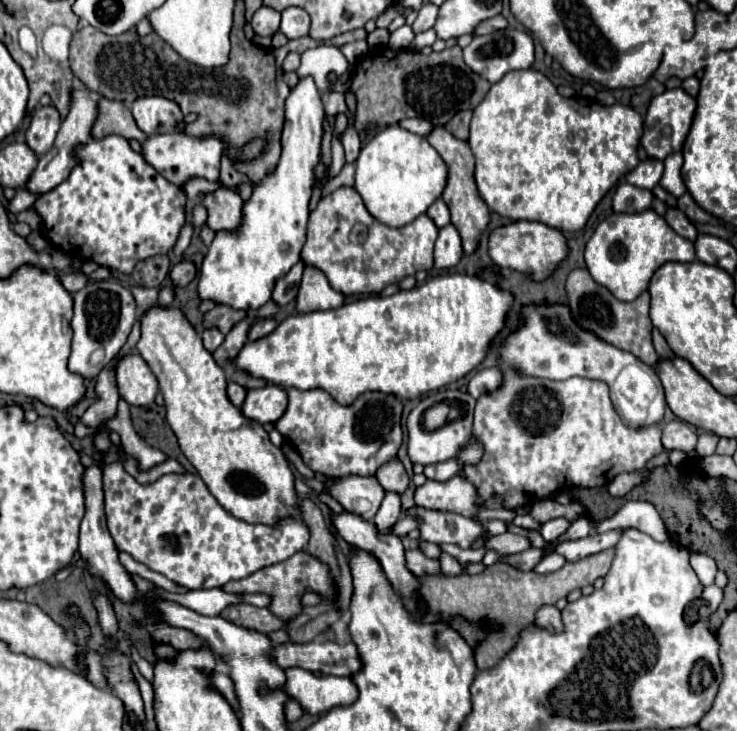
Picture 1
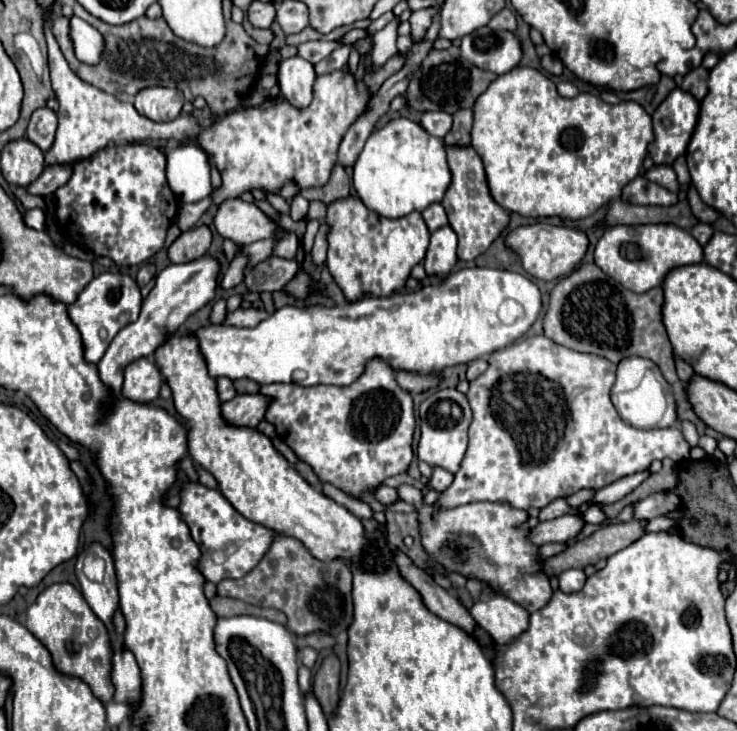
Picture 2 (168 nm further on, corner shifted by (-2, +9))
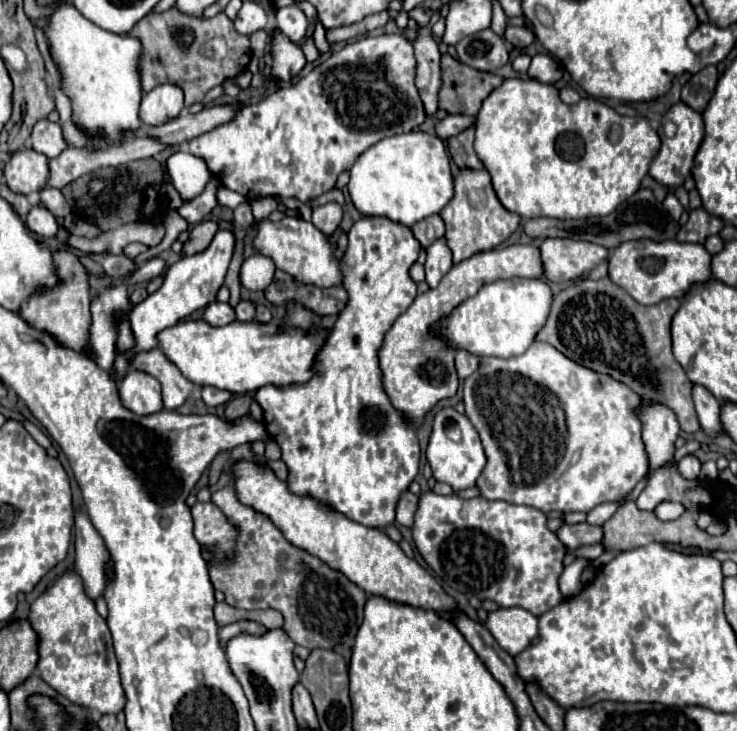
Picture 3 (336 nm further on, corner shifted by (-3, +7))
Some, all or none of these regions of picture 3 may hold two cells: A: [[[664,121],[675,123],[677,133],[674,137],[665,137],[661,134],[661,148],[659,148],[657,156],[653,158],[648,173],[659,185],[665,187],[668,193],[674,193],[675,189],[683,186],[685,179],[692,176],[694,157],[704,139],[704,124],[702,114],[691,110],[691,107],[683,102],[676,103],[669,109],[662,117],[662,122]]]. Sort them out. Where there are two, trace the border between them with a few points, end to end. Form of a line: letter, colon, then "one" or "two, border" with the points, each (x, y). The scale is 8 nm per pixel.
A: one

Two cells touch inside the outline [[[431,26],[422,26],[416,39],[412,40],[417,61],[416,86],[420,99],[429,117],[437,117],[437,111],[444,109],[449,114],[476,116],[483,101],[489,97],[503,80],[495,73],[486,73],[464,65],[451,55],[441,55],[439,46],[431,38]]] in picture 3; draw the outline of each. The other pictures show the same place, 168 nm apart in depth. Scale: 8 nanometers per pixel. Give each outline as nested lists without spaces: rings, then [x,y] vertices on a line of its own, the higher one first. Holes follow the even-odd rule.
[[[422,26],[416,39],[412,40],[417,61],[416,86],[429,117],[437,117],[439,91],[442,87],[441,53],[431,38],[431,26]]]
[[[449,54],[441,57],[441,71],[439,108],[449,114],[476,116],[483,101],[504,80],[495,73],[486,73],[464,65]]]

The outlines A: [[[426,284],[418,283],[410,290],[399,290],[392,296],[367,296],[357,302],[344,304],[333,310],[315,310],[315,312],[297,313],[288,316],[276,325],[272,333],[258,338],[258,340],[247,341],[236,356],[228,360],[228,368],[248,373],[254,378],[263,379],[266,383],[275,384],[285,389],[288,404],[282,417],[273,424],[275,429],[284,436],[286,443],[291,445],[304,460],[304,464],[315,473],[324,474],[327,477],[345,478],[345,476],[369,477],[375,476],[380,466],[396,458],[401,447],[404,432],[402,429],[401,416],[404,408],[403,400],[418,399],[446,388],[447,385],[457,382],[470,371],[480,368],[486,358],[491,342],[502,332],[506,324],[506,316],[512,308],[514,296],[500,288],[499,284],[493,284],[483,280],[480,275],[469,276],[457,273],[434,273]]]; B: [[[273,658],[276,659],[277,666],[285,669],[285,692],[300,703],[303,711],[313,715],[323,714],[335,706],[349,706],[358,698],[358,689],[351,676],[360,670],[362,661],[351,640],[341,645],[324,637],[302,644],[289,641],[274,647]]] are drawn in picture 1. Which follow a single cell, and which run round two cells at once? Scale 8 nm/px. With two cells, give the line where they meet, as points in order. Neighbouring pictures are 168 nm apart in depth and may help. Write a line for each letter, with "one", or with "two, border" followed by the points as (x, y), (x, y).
A: two, border (285, 389), (320, 387), (343, 405), (348, 405), (366, 390), (384, 391), (403, 399)
B: two, border (285, 669), (296, 666), (318, 674), (350, 677)

